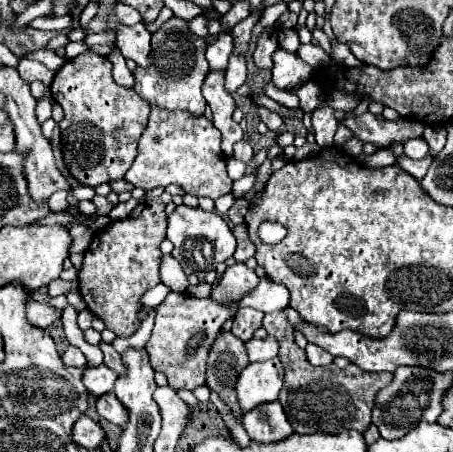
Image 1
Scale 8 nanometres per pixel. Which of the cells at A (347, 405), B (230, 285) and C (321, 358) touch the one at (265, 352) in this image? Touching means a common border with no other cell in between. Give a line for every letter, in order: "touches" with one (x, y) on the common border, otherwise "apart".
A: touches (277, 342)
B: apart
C: apart

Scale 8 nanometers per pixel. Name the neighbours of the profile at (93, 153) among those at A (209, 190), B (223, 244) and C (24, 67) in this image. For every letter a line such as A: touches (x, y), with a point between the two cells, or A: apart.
A: touches (137, 142)
B: apart
C: touches (52, 80)

